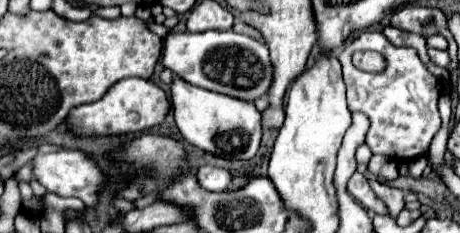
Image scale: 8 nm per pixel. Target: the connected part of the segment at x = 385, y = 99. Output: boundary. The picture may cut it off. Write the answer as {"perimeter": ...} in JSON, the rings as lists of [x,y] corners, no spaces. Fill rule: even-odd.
{"perimeter":[[[361,32],[341,52],[339,62],[347,84],[347,104],[351,112],[363,112],[371,126],[365,144],[373,154],[383,154],[397,160],[413,160],[427,154],[433,136],[441,128],[437,100],[441,96],[441,82],[429,74],[413,48],[395,48],[381,32]],[[355,50],[375,50],[387,60],[387,68],[381,74],[361,72],[351,66],[351,54]]]}

